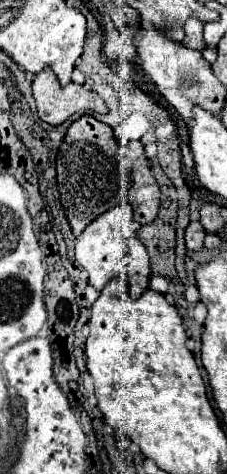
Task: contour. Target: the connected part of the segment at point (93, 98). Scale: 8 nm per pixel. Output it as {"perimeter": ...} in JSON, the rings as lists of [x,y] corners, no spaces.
{"perimeter":[[[45,67],[33,79],[33,97],[37,101],[39,117],[49,125],[61,125],[75,113],[107,113],[105,101],[83,85],[69,83],[61,87],[55,73]]]}

